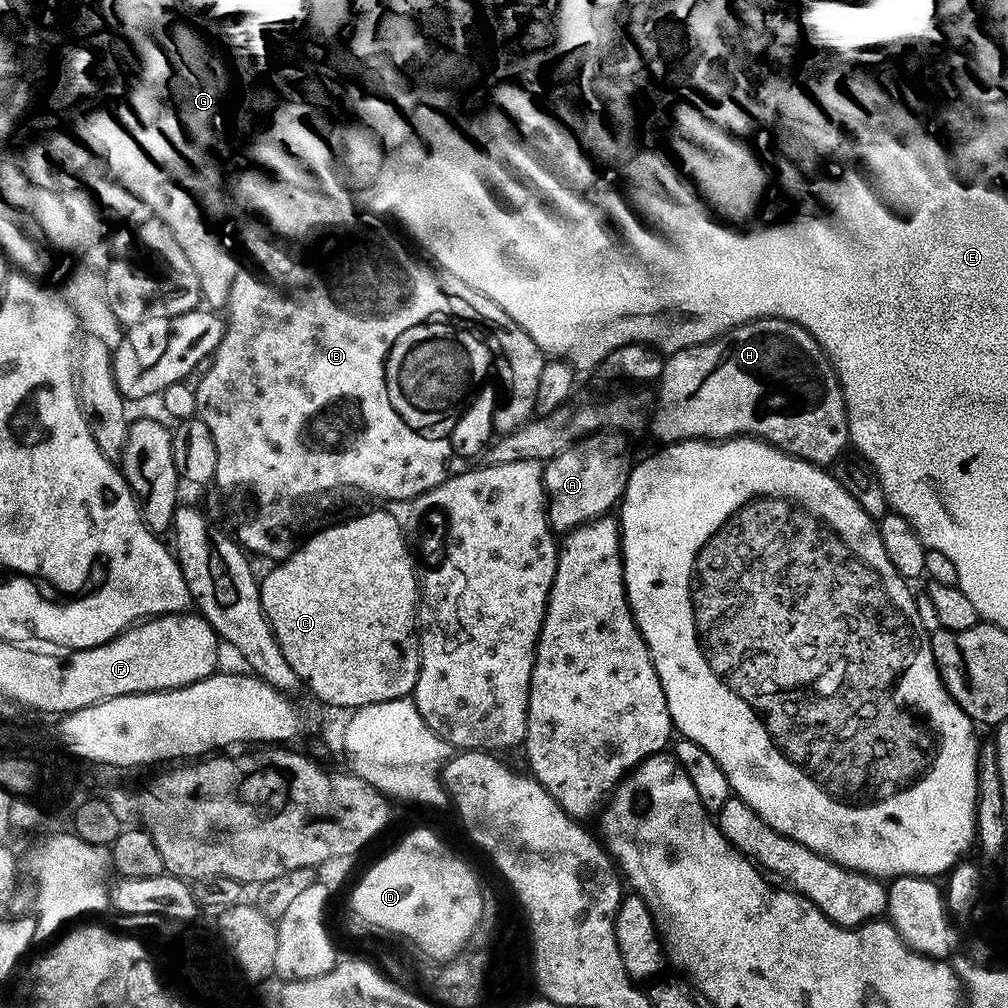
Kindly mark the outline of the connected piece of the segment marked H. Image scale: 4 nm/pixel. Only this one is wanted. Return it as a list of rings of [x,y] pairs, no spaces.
[[[776,316],[751,320],[749,324],[739,324],[706,344],[695,344],[673,352],[665,359],[658,387],[650,429],[660,440],[668,440],[671,436],[676,442],[685,439],[684,416],[688,416],[694,427],[709,428],[712,432],[728,432],[724,434],[759,438],[764,442],[785,440],[792,444],[786,448],[789,456],[806,460],[813,466],[835,465],[841,459],[840,448],[847,449],[850,444],[848,412],[844,408],[840,379],[820,343],[802,325],[792,320],[779,320]]]

